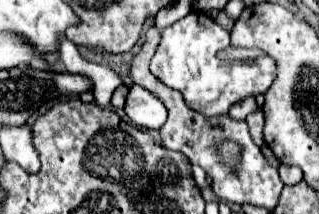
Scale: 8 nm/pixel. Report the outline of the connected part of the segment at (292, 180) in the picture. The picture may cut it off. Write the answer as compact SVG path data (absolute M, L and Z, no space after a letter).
M280 164L278 166L278 172L280 172L280 180L286 184L286 186L294 186L302 180L302 170L296 168L296 166L286 166L286 164Z

